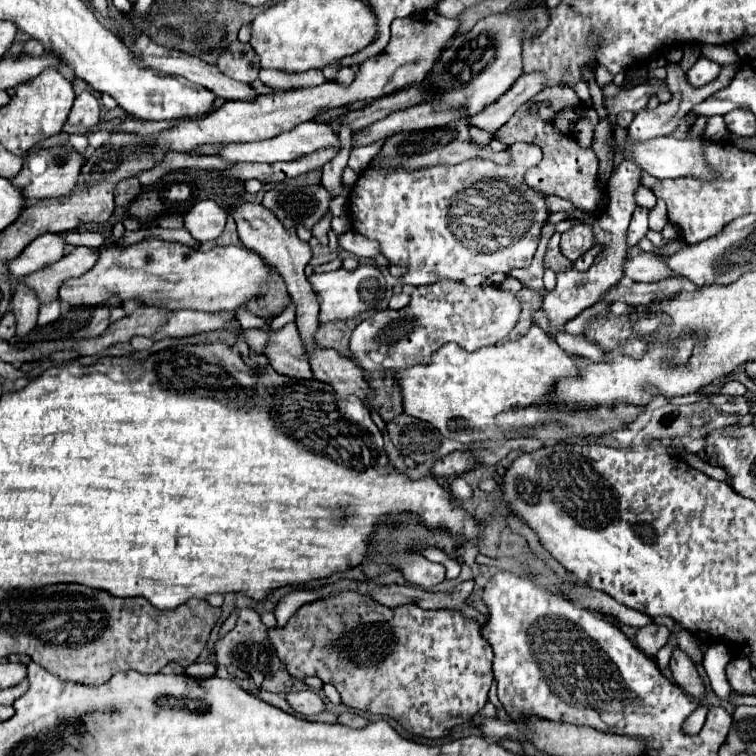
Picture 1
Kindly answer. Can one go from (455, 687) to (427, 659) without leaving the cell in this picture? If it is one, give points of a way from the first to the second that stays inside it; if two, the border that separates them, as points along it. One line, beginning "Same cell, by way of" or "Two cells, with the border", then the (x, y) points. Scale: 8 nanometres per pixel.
Same cell, by way of (448, 687)

